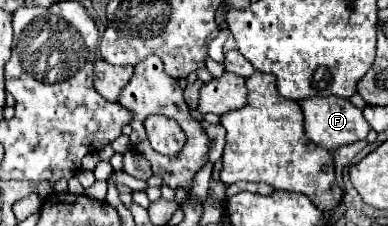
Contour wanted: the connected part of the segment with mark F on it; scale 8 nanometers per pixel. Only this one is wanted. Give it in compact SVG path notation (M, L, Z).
M326 96L326 98L306 98L300 102L302 112L304 112L304 132L306 136L326 148L326 150L336 150L338 146L344 144L354 144L358 140L364 140L366 134L370 132L368 122L362 116L362 110L356 108L350 100L338 98L338 96Z

